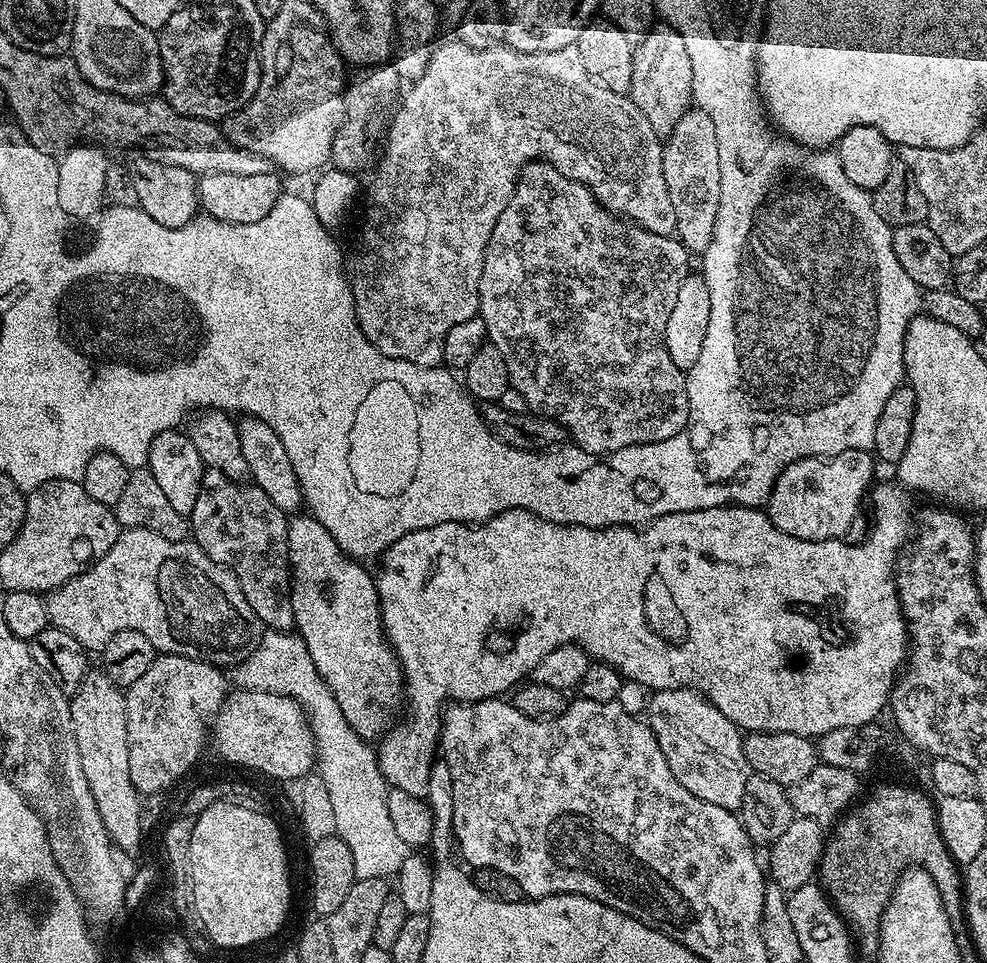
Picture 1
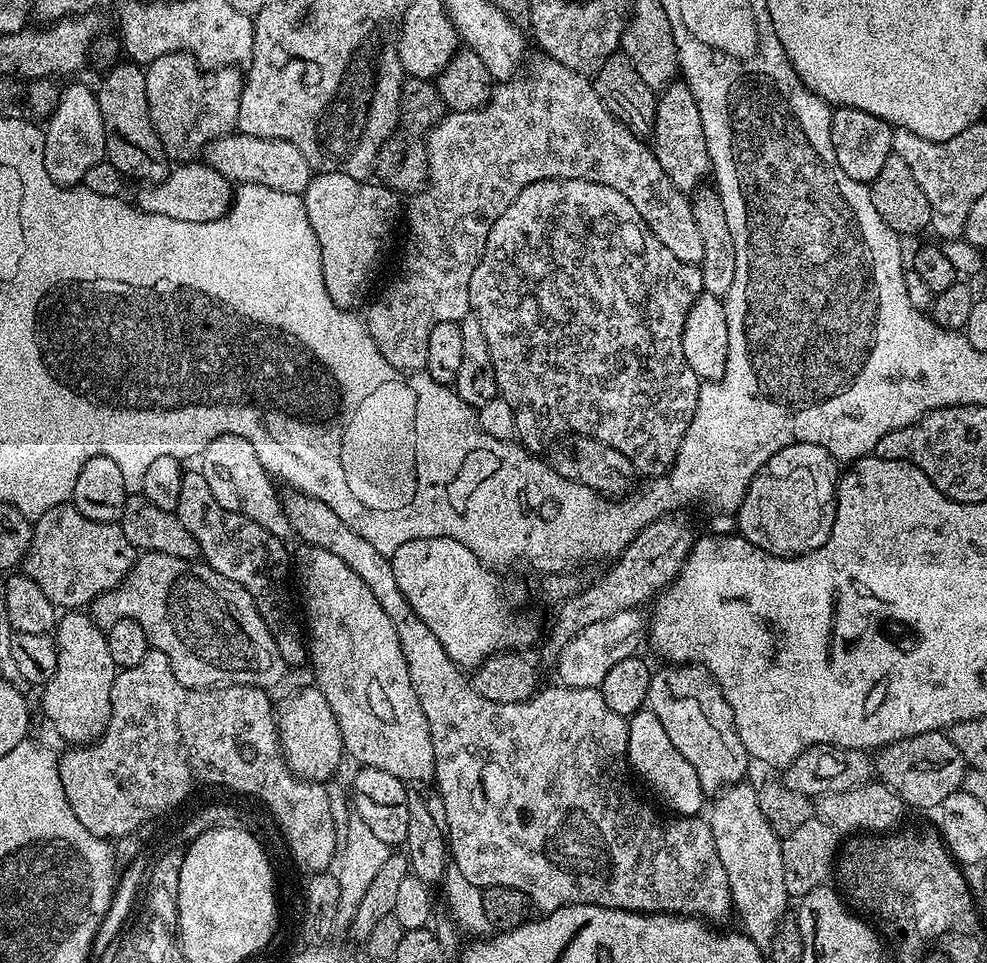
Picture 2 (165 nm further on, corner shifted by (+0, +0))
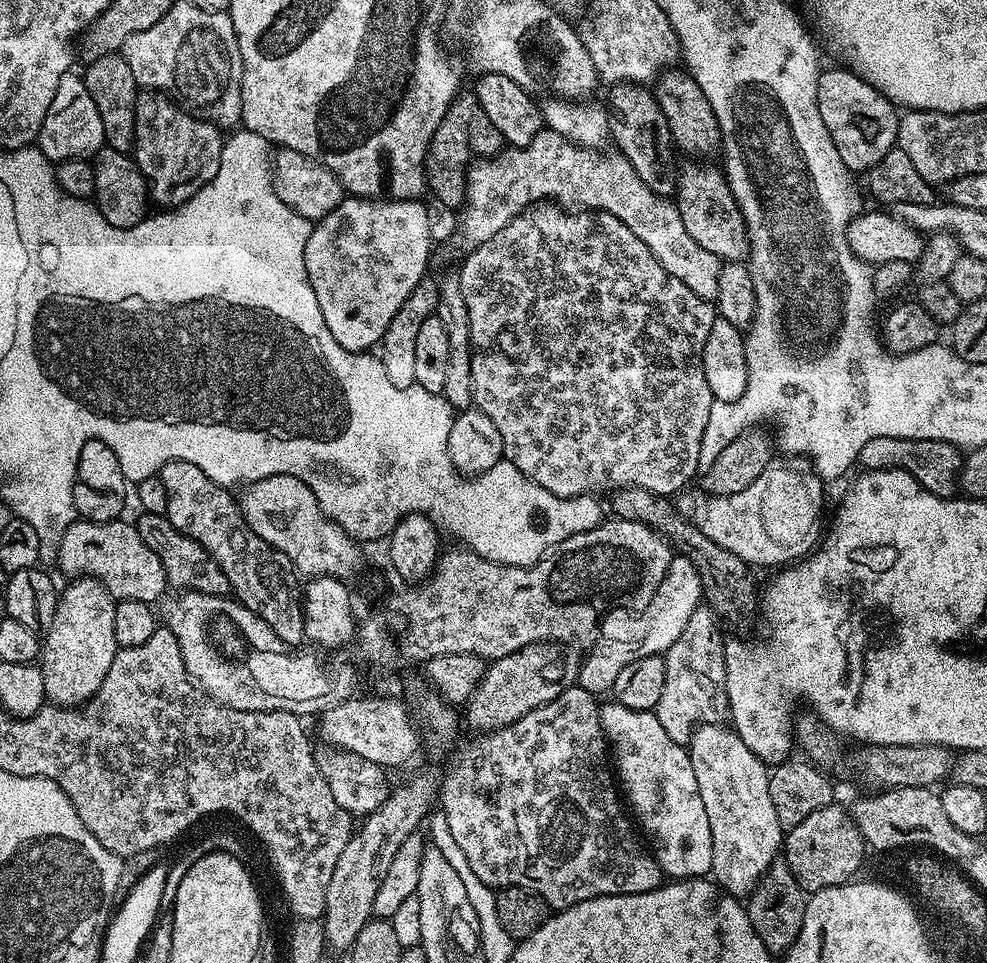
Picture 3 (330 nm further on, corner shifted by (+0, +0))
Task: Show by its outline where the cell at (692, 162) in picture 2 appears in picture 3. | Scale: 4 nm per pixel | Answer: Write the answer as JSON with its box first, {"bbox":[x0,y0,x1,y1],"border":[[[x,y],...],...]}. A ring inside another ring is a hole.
{"bbox":[674,162,749,262],"border":[[[688,162],[679,169],[678,183],[674,203],[678,214],[682,218],[682,226],[686,226],[686,234],[702,246],[702,250],[710,250],[722,262],[744,262],[749,259],[748,227],[742,218],[742,210],[734,198],[728,185],[728,178],[719,167],[711,168],[708,162]]]}

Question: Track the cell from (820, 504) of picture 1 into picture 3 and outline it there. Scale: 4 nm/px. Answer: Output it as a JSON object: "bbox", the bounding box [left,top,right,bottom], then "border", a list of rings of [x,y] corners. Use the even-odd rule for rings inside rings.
{"bbox":[674,455,825,570],"border":[[[785,455],[783,458],[772,459],[766,470],[762,470],[762,474],[758,474],[758,478],[754,478],[746,490],[738,490],[738,494],[713,496],[703,490],[685,490],[675,497],[674,507],[685,520],[698,526],[698,530],[702,530],[710,542],[738,554],[738,558],[757,569],[776,570],[805,559],[821,543],[820,519],[824,516],[824,488],[825,481],[820,479],[808,457]]]}

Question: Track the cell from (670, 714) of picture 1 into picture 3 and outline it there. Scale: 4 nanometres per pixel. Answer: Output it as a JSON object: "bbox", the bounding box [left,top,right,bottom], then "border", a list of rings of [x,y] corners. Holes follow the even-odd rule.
{"bbox":[654,608,728,745],"border":[[[696,608],[678,642],[663,653],[666,683],[662,685],[662,698],[658,698],[654,711],[666,734],[679,744],[687,745],[700,725],[718,724],[728,716],[728,675],[724,657],[726,636],[720,633],[720,627],[722,624],[715,608]]]}

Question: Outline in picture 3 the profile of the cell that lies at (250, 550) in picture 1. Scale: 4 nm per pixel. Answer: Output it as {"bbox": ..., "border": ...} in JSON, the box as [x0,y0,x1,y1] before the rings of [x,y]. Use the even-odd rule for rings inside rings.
{"bbox":[158,460,306,645],"border":[[[181,460],[166,462],[161,466],[158,475],[162,486],[166,486],[166,510],[170,523],[182,534],[194,538],[194,542],[198,542],[211,554],[214,562],[218,562],[222,574],[226,574],[229,589],[234,593],[235,599],[239,600],[241,604],[245,604],[254,614],[258,614],[258,618],[262,618],[262,622],[266,622],[270,626],[270,630],[274,630],[274,634],[278,634],[278,638],[282,638],[284,644],[303,645],[306,639],[302,580],[295,566],[290,562],[290,558],[286,558],[286,554],[282,554],[282,550],[278,550],[267,544],[262,538],[258,538],[258,534],[254,534],[254,530],[250,530],[237,497],[231,496],[228,493],[231,491],[225,485],[215,484],[213,480],[206,478],[206,474],[202,474],[202,470],[198,470],[198,466],[194,466],[194,462],[182,462]]]}

